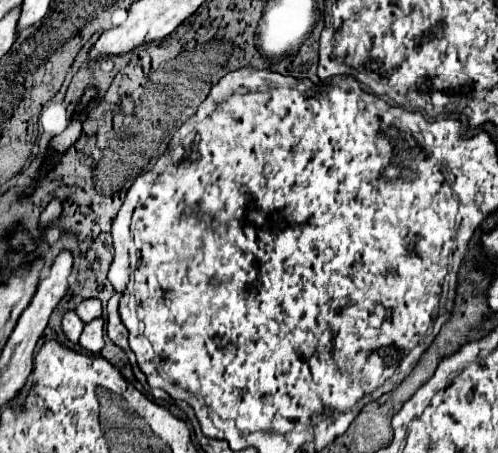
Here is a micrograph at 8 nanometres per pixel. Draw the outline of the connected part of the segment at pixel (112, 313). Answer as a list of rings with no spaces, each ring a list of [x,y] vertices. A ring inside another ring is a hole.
[[[116,292],[108,306],[106,306],[106,312],[108,312],[108,320],[106,320],[106,334],[108,338],[116,338],[116,344],[122,346],[124,350],[128,350],[128,344],[126,344],[126,338],[128,338],[128,330],[124,328],[124,324],[120,322],[120,316],[118,316],[118,302],[120,302],[120,294]]]

